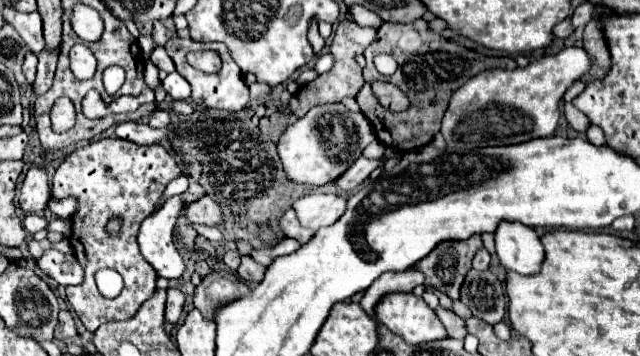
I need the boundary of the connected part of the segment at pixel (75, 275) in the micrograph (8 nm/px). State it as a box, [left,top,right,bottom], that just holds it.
[38,250,82,286]

